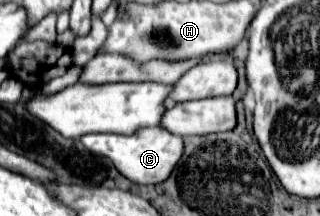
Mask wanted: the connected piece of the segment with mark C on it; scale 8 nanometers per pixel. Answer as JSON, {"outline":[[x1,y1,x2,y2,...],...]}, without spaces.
{"outline":[[162,127,156,129,138,129,132,135,114,135,114,133,90,133,84,135,82,145,90,153,98,153,102,157,108,157,114,167,132,183,136,185,158,185,160,181,166,181,184,155,184,139,178,135,168,133]]}

